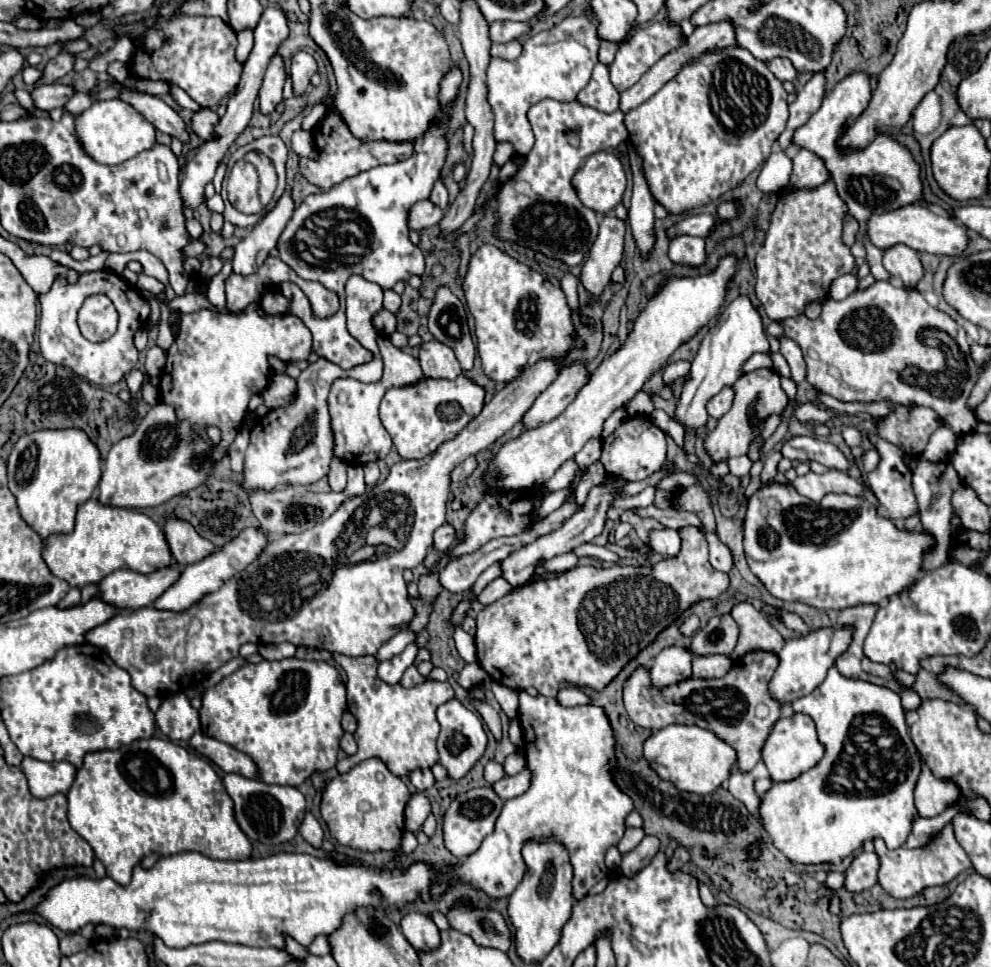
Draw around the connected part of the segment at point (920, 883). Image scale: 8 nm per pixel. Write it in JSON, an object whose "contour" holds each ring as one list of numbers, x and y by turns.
{"contour":[[952,823,944,825,942,831,932,841,928,841,924,847,918,847,912,851,906,847,898,847,898,849,890,851,882,839,874,839,874,851,880,857,878,883,884,887,886,893,890,893,892,897,898,897,898,899,912,897,912,895,920,893,924,887,946,885,948,881,952,881,956,875,960,875,962,871,966,871,970,867,968,855,962,851,962,847,958,847,958,843,954,839]]}

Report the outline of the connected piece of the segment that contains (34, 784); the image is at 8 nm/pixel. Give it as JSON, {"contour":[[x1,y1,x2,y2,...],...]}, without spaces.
{"contour":[[22,759,20,769,28,777,28,785,32,795,50,797,54,793,66,793,74,781,76,767,72,763,44,763,38,759]]}

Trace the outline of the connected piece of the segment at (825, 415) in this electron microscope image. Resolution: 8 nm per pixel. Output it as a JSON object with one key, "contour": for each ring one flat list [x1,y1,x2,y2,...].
{"contour":[[808,401,808,403,802,403,794,409,794,415,800,423,808,423,808,421,814,421,814,423,826,423,830,419,830,411,826,411,824,407,820,407,818,403,814,401]]}

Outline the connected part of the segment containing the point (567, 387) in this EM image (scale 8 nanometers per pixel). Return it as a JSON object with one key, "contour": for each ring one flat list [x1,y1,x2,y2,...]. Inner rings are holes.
{"contour":[[574,361,572,365,564,367,562,373,558,375,558,379,548,385,546,391,542,391,542,395,534,401,532,409,524,415,524,425,526,429,538,427,542,423,548,423,550,419,558,417,568,403,572,403,572,399,576,399,576,391,580,391,580,387,584,387,584,383,588,381,590,373,584,361]]}

